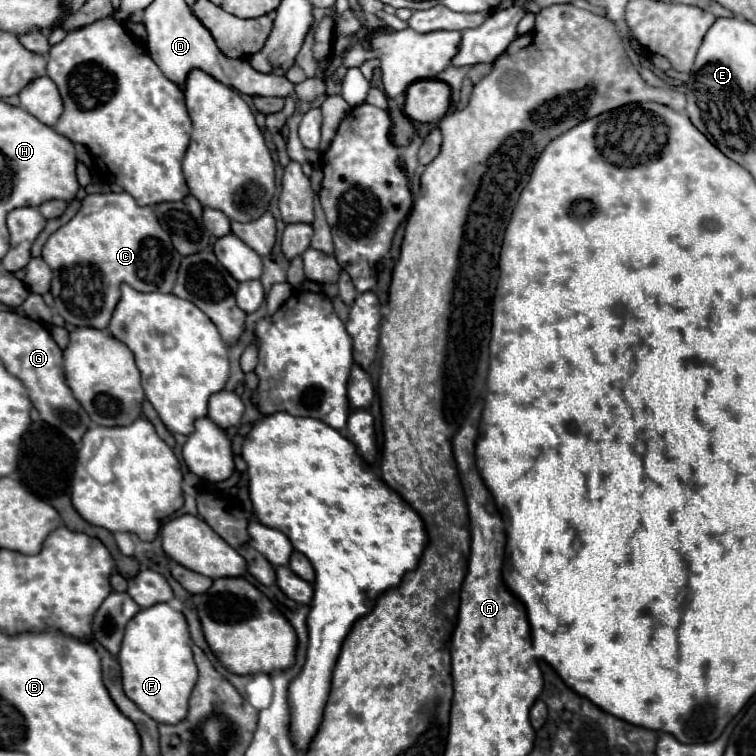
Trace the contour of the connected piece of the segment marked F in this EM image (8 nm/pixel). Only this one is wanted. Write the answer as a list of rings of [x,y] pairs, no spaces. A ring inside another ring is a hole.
[[[154,604],[140,610],[130,624],[118,654],[122,686],[126,696],[158,724],[178,724],[188,714],[188,698],[196,684],[198,670],[192,658],[188,624],[182,612],[168,604]]]

